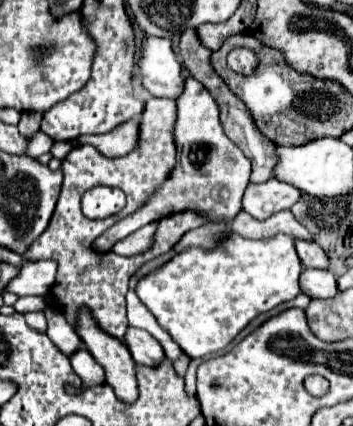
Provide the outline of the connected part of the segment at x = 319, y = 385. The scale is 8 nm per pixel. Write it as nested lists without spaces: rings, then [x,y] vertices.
[[[309,376],[305,380],[305,388],[309,394],[325,394],[329,390],[329,382],[323,376]]]

